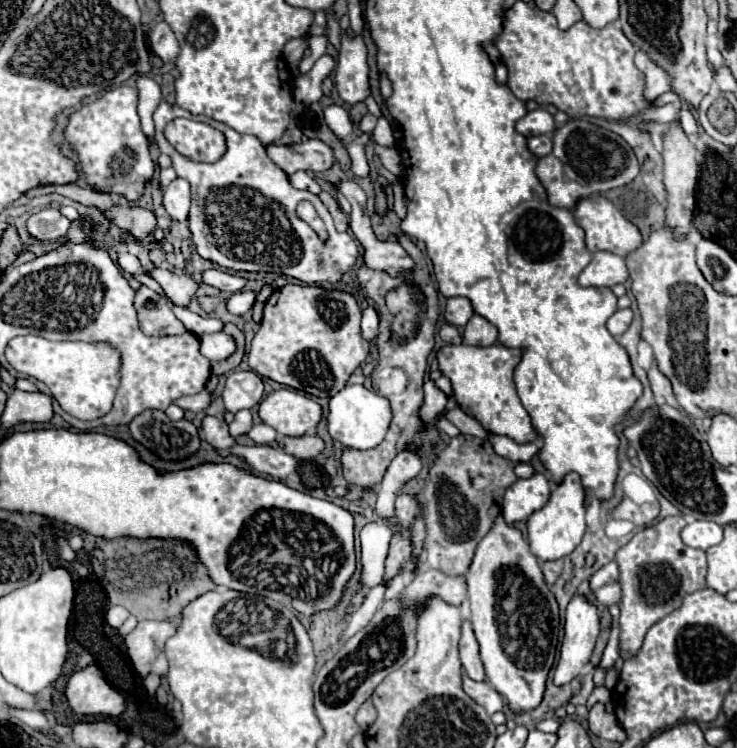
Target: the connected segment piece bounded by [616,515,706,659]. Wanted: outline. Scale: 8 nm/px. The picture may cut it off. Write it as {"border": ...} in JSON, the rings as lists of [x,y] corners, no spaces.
{"border":[[[682,515],[664,517],[656,525],[638,531],[618,553],[622,583],[620,605],[620,655],[628,659],[638,653],[646,631],[680,607],[684,595],[706,587],[706,555],[704,551],[690,549],[682,543],[680,531],[686,525]]]}

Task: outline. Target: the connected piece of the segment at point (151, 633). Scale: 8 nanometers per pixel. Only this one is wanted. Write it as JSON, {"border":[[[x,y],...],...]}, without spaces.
{"border":[[[140,621],[138,627],[124,637],[128,655],[136,671],[146,677],[148,673],[166,675],[168,663],[164,655],[164,643],[176,633],[176,625],[168,621]]]}

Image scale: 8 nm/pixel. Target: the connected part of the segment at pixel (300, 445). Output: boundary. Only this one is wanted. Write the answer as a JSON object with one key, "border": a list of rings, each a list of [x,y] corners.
{"border":[[[278,435],[278,445],[288,451],[288,455],[308,461],[314,459],[324,451],[324,441],[318,435],[304,435],[304,437],[286,437]]]}

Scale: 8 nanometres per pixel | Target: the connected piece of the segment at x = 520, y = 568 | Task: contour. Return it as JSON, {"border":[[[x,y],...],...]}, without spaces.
{"border":[[[502,515],[496,519],[494,529],[478,543],[466,583],[472,609],[470,619],[480,643],[486,681],[506,697],[514,713],[536,709],[556,655],[558,603],[546,587],[540,563],[522,533],[510,527]]]}

